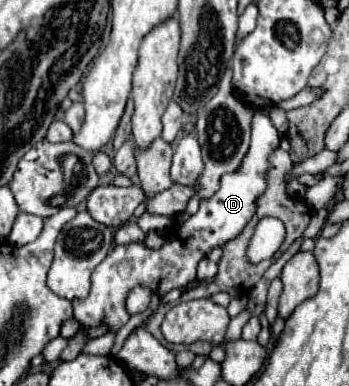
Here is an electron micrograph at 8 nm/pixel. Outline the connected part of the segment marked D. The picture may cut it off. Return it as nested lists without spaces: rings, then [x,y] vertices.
[[[268,116],[252,118],[252,142],[250,148],[236,172],[224,174],[220,178],[220,188],[206,200],[200,202],[200,208],[190,220],[176,228],[174,238],[166,240],[162,248],[152,250],[146,244],[124,244],[114,246],[102,264],[92,272],[92,290],[86,298],[74,300],[74,320],[80,324],[80,330],[68,340],[68,346],[62,350],[60,360],[76,358],[82,348],[90,342],[86,328],[96,328],[106,324],[110,332],[118,332],[126,322],[126,298],[134,286],[144,286],[156,296],[164,296],[172,288],[186,286],[196,278],[196,266],[208,252],[216,246],[224,246],[228,240],[234,240],[250,218],[256,214],[256,202],[266,190],[266,174],[270,170],[270,154],[280,146],[280,134],[270,122]]]

